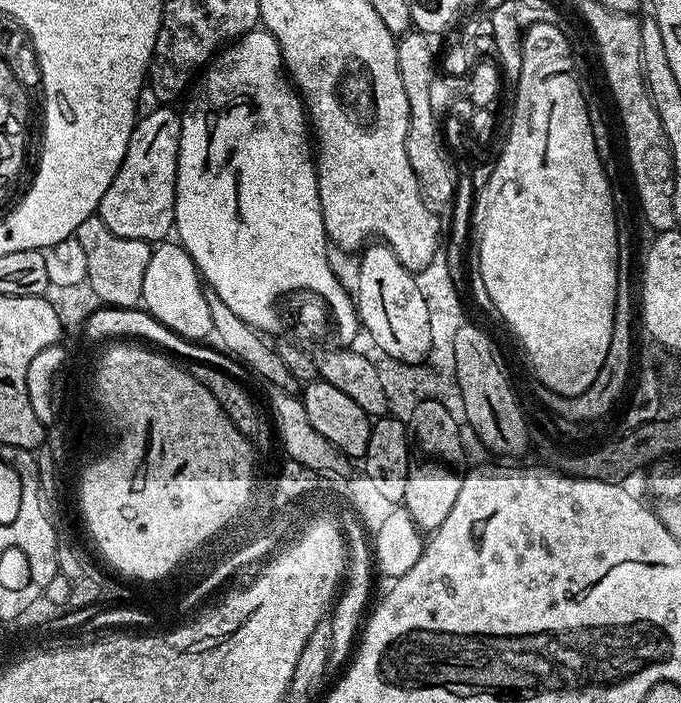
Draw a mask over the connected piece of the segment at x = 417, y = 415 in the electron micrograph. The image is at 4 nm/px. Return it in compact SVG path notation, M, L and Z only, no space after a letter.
M421 399L416 409L406 416L410 437L410 463L406 478L406 494L402 506L410 514L421 533L431 534L454 507L458 490L466 471L463 443L460 441L459 428L450 411L438 400Z

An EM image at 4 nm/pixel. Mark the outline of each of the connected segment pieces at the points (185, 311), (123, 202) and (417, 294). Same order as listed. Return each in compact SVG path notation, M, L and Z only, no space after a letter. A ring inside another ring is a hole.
M157 243L152 249L150 266L146 266L146 278L142 278L143 307L155 320L184 339L203 341L203 336L213 335L210 306L206 306L206 285L183 244L168 243Z
M161 106L154 114L137 119L114 182L102 194L98 214L114 234L122 238L160 242L176 222L176 175L180 153L181 113L175 107Z
M372 242L363 249L362 257L358 260L360 273L358 274L358 286L354 291L356 311L360 318L363 331L372 335L372 340L377 344L379 351L390 355L396 360L406 364L418 364L427 361L428 351L433 351L430 334L429 311L426 301L422 298L422 292L416 285L416 277L408 269L398 262L394 250L390 250L383 242Z

